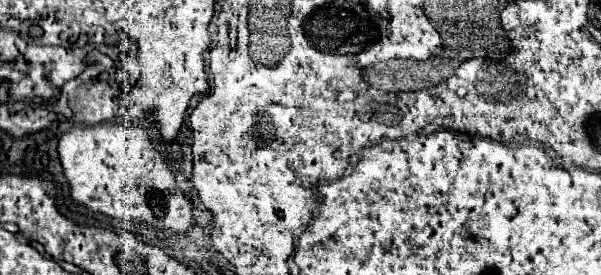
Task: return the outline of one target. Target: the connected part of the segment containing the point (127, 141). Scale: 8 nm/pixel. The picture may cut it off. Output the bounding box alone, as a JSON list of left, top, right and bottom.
[59,123,191,233]

